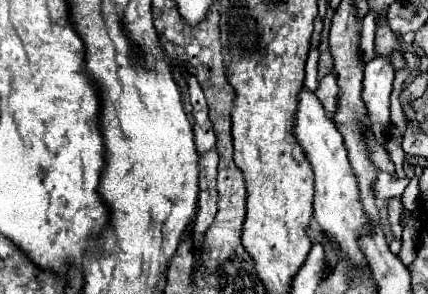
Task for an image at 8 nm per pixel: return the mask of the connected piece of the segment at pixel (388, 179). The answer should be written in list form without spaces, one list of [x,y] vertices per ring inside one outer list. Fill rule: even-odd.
[[[379,172],[377,182],[375,182],[375,198],[385,200],[385,198],[401,196],[403,190],[407,188],[407,184],[409,184],[409,178],[399,178],[397,174]]]

